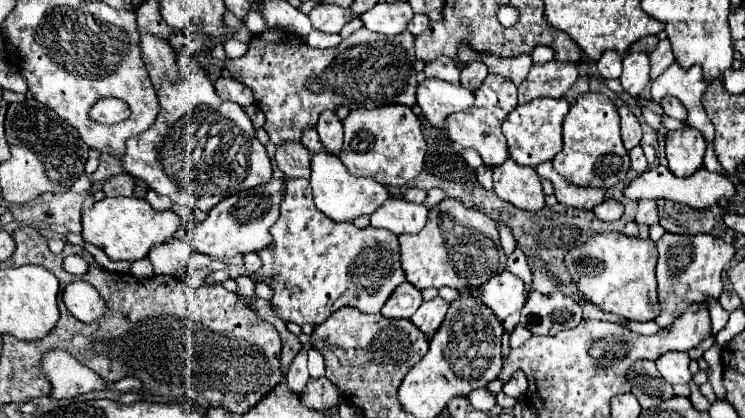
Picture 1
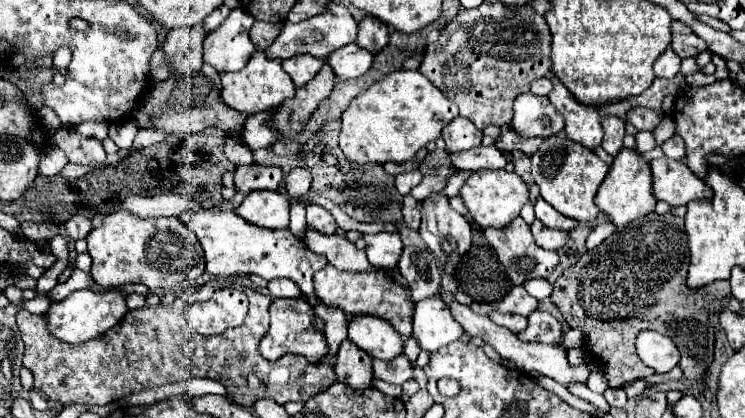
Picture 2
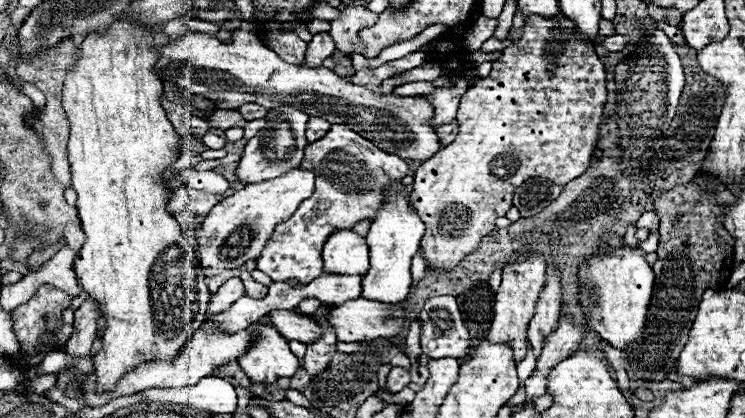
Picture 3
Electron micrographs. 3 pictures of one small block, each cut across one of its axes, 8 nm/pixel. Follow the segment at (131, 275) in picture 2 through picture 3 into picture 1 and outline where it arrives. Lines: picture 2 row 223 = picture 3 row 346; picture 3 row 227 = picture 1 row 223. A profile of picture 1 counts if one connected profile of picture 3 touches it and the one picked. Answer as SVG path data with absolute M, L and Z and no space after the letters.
M104 198L92 208L82 210L82 238L106 252L110 260L140 260L146 258L150 248L164 244L172 238L180 224L176 212L156 212L146 200L140 198Z

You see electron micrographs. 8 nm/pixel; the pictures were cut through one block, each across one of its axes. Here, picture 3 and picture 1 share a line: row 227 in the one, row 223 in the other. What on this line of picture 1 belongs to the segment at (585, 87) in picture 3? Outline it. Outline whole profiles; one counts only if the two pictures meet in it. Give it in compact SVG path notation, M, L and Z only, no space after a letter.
M444 198L428 210L426 226L416 234L400 234L400 260L406 280L418 290L422 288L468 288L480 286L492 276L506 270L508 256L500 246L494 220L478 208L466 208L456 198Z

